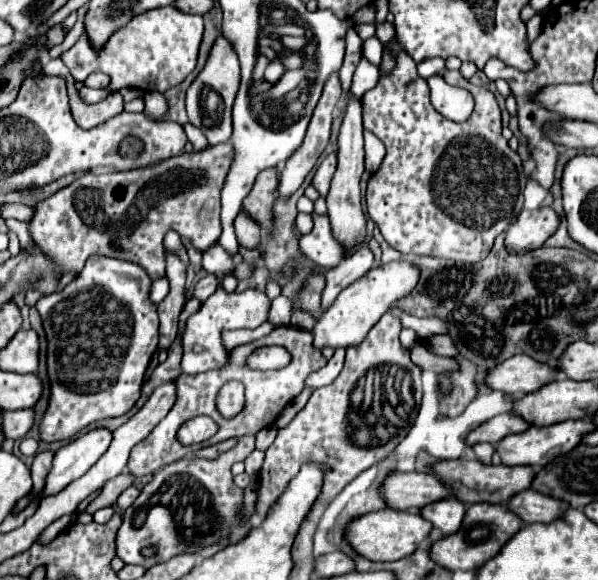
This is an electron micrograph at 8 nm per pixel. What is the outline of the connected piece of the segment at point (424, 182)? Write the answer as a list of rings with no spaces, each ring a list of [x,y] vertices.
[[[395,42],[389,48],[397,54],[397,68],[389,76],[381,76],[379,84],[365,92],[363,102],[363,126],[371,130],[387,148],[381,168],[369,178],[367,184],[367,214],[377,224],[385,240],[401,254],[435,256],[463,264],[475,264],[483,260],[495,238],[507,230],[523,208],[523,190],[527,176],[517,152],[507,146],[501,136],[501,110],[496,97],[485,86],[473,86],[457,70],[445,72],[445,82],[465,88],[475,98],[475,110],[463,124],[451,122],[441,116],[429,102],[429,88],[415,70],[415,62]]]

